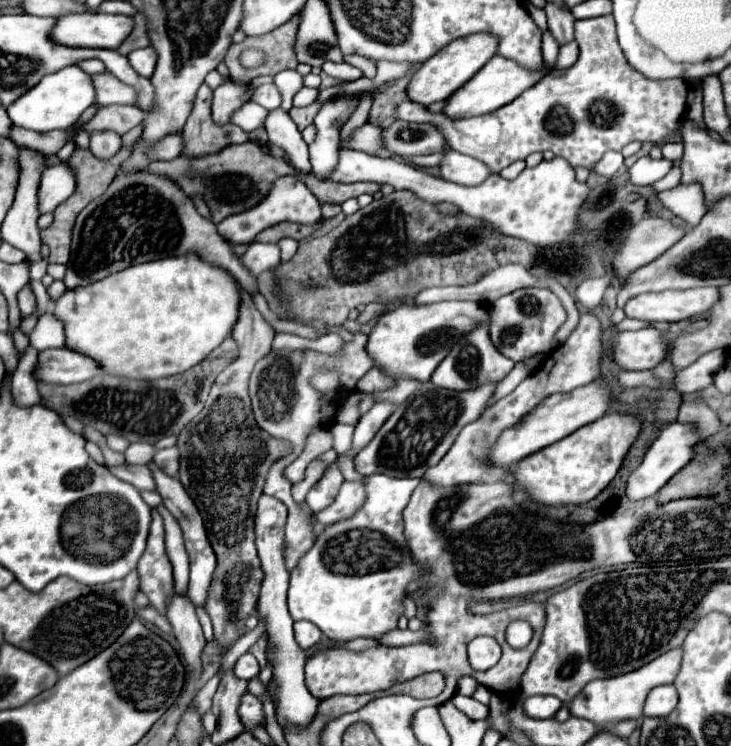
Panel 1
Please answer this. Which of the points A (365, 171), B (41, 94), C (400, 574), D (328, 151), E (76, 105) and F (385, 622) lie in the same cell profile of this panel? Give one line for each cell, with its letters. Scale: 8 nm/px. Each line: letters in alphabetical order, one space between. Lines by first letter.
A
B E
C F
D

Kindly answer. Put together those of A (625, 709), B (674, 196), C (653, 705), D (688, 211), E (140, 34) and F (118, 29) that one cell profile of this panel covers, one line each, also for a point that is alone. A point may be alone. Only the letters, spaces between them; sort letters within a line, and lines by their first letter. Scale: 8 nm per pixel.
A
B D
C
E
F

